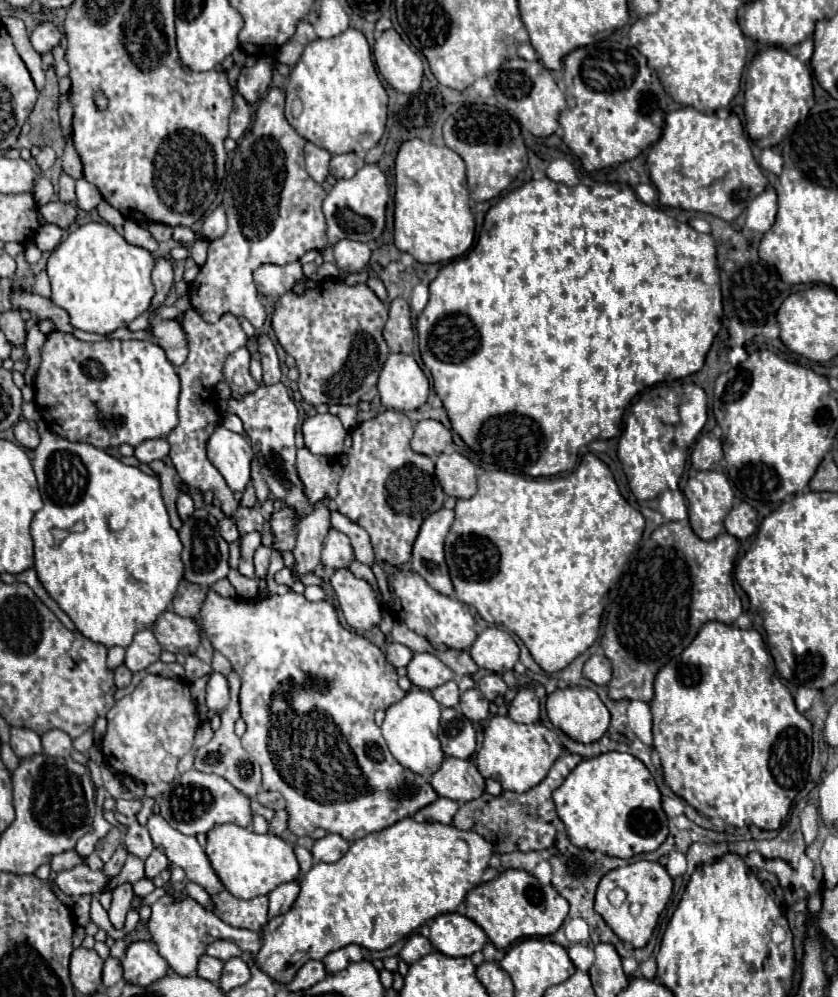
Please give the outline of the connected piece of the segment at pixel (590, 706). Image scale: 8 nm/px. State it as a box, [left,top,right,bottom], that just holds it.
[546,686,610,744]

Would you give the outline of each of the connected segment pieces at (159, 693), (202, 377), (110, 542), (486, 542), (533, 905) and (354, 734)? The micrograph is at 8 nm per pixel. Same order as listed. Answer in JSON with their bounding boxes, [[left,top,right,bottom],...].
[[102,674,198,784],[166,308,248,516],[30,430,184,648],[444,454,644,674],[464,868,568,948],[200,590,438,842]]

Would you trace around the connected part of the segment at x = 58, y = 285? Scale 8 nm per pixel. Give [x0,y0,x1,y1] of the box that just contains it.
[46,222,154,334]

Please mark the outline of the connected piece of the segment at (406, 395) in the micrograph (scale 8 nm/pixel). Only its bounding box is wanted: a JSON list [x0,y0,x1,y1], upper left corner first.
[378,354,430,410]

